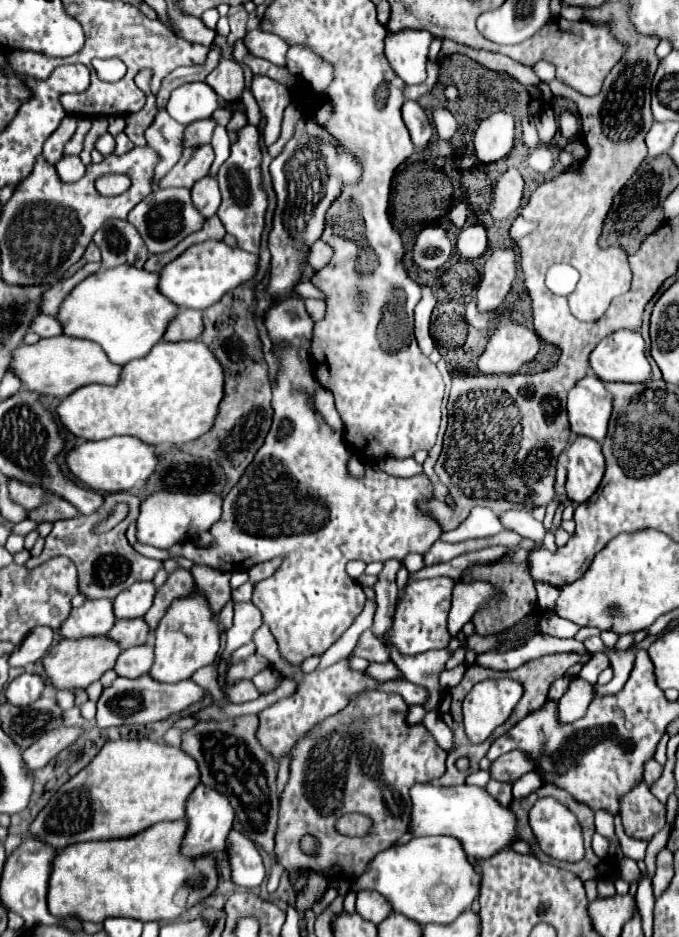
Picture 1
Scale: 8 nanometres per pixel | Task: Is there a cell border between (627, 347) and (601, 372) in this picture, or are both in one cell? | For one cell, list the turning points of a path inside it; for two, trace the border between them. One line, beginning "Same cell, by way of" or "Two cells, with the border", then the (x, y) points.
Same cell, by way of (613, 357)

